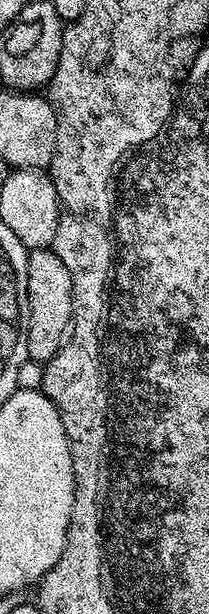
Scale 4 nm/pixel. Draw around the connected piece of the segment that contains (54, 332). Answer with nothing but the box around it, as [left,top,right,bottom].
[23,247,73,365]

